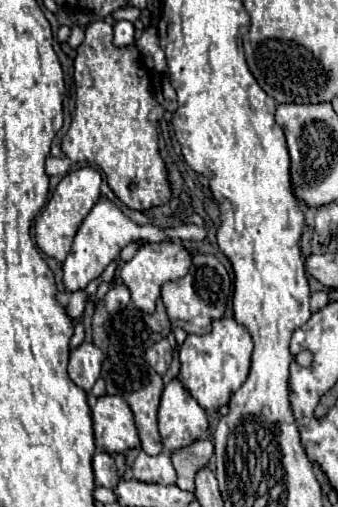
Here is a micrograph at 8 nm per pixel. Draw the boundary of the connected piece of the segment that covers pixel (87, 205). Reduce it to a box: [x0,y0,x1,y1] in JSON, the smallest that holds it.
[35,167,101,261]

